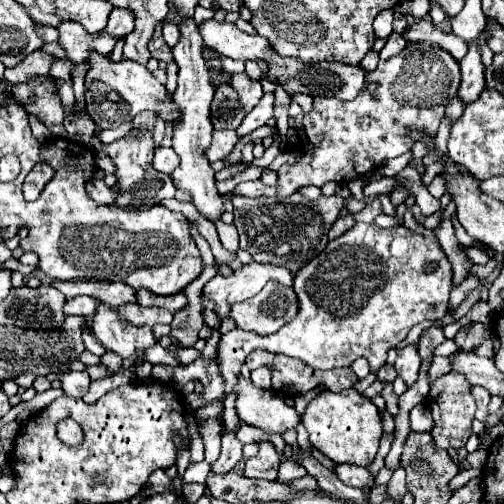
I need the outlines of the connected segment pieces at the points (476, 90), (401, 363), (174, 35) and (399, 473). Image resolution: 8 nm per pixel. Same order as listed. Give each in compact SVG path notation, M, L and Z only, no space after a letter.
M488 29L482 31L478 41L468 43L468 53L462 57L460 61L460 71L462 71L462 83L458 89L458 97L462 99L462 103L470 103L476 101L478 95L482 93L482 89L486 87L484 81L484 65L480 61L480 43L488 41Z
M408 345L404 349L398 351L398 359L394 363L398 377L412 387L418 381L418 371L420 371L420 357L418 357L418 349L416 345Z
M174 23L164 25L162 35L164 35L164 39L166 39L166 43L168 43L170 47L174 47L174 45L180 41L180 29L178 29L178 25L174 25Z
M398 465L394 469L392 479L388 481L388 495L390 499L402 499L404 493L406 493L406 473L404 473L404 467Z

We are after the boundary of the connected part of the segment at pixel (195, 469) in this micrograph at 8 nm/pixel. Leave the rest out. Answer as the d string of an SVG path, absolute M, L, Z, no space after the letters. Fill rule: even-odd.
M204 460L198 463L191 463L185 471L183 479L194 478L194 482L205 484L210 471L211 466Z

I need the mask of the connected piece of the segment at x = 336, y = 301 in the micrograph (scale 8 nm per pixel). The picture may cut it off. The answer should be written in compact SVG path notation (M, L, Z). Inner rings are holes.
M356 223L348 233L330 241L318 257L314 257L300 269L294 279L294 291L298 295L300 311L288 325L264 337L242 329L228 331L220 337L216 365L220 367L220 375L224 377L224 395L228 395L232 391L232 385L236 385L240 367L244 365L244 359L252 353L252 349L298 357L314 369L348 367L356 357L366 357L372 373L378 373L378 369L386 363L388 349L396 347L414 325L422 321L442 319L446 315L450 289L452 267L438 243L406 229L404 225L380 229L374 223Z

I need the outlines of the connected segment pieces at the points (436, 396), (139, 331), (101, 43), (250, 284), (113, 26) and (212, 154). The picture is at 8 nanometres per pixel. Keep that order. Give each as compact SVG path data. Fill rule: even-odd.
M450 371L446 375L442 375L440 379L436 379L430 385L430 397L432 397L432 417L434 417L434 429L432 429L432 437L436 447L440 449L448 449L448 447L464 447L468 437L472 435L472 419L474 419L474 411L476 411L476 403L470 395L470 383L466 381L466 377L462 373Z
M100 305L92 319L92 333L104 345L104 349L120 355L122 359L144 359L144 351L156 343L150 327L134 327L122 321L114 307Z
M62 21L58 25L58 45L66 51L68 59L74 63L82 63L88 59L88 51L98 51L102 55L110 55L112 51L112 37L106 31L88 33L82 29L80 23Z
M252 261L250 265L244 265L240 271L234 271L234 275L230 277L212 277L204 285L202 297L214 303L216 315L222 319L228 317L228 309L234 303L244 301L246 297L254 297L270 279L282 285L292 285L292 275L286 267L274 267Z
M114 9L110 13L106 31L110 35L128 35L134 29L134 15L128 9Z
M214 131L212 135L212 145L208 149L208 159L214 163L214 161L220 161L224 159L226 155L230 155L230 151L234 149L236 141L240 137L236 137L236 131Z

